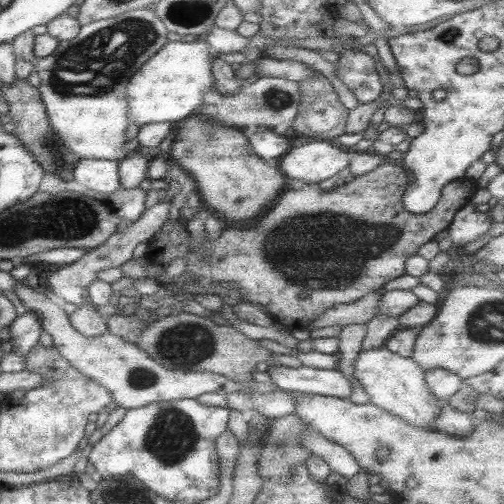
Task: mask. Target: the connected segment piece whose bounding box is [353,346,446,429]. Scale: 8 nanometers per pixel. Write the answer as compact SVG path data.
M385 346L363 350L353 362L353 373L370 398L369 404L401 418L412 426L435 429L433 424L446 401L438 400L430 394L425 381L425 370L422 365L412 360L412 357L394 354Z

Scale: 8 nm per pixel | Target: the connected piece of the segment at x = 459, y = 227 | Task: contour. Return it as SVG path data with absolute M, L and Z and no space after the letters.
M468 202L454 215L447 228L448 237L454 243L454 247L463 247L478 238L486 238L492 222L490 213L478 211L471 202Z

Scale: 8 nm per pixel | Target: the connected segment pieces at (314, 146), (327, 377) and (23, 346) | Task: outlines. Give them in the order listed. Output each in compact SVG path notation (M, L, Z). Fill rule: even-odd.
M307 140L300 148L292 147L278 162L278 168L287 179L319 184L321 181L337 178L352 157L353 153L344 152L328 141Z
M271 363L266 372L276 387L282 391L347 399L352 394L350 379L338 369L308 368L307 363L298 368Z
M26 311L16 317L10 324L10 338L5 342L7 352L27 354L37 344L43 334L42 319L32 311Z

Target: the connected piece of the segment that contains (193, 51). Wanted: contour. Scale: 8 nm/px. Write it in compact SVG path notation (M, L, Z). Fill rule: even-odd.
M205 36L192 42L168 41L129 78L126 96L130 124L139 127L166 122L177 125L196 113L203 105L204 94L212 91L212 57L214 54L209 51Z

